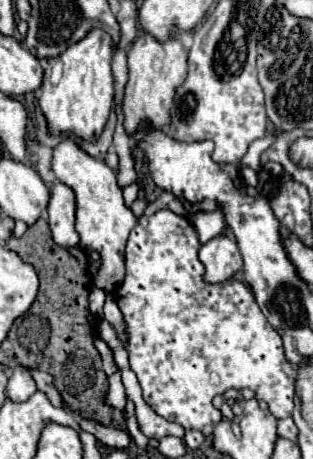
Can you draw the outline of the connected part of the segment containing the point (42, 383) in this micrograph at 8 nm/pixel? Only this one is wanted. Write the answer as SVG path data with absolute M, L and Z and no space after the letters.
M31 370L31 376L33 376L35 384L37 384L37 390L41 390L49 398L49 402L53 406L61 406L63 408L61 396L57 394L57 388L53 386L53 378L47 372L41 372L41 370Z

